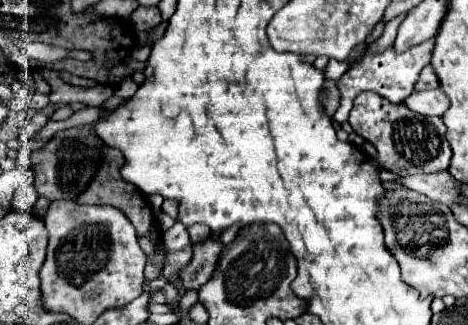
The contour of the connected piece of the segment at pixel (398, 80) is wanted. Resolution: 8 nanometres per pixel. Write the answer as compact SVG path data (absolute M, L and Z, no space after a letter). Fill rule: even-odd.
M429 39L427 43L421 43L417 47L411 47L407 49L405 53L395 53L393 47L387 49L385 53L379 53L379 55L365 55L357 65L353 65L339 81L337 81L337 87L341 91L341 105L335 113L335 121L337 123L343 123L347 121L347 115L353 107L353 99L363 93L363 91L373 91L381 97L385 97L389 103L401 103L407 95L413 93L413 85L419 77L419 71L429 63L431 59L431 47L433 47L433 39Z

